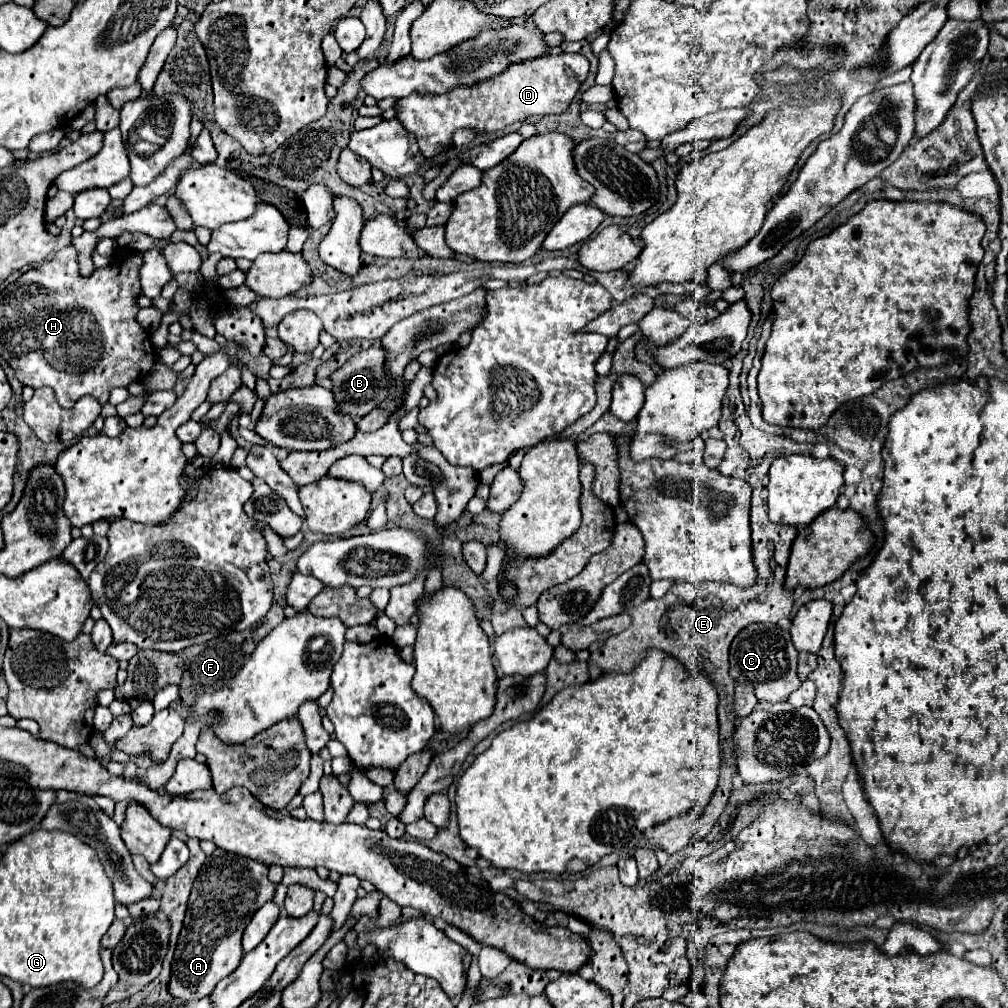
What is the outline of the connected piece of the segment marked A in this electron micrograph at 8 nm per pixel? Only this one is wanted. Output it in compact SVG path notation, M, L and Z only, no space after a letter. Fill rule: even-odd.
M216 848L200 868L188 900L184 928L172 964L170 994L192 1002L208 996L222 978L232 974L244 956L240 944L242 926L246 926L250 916L272 898L274 884L268 880L266 864Z

